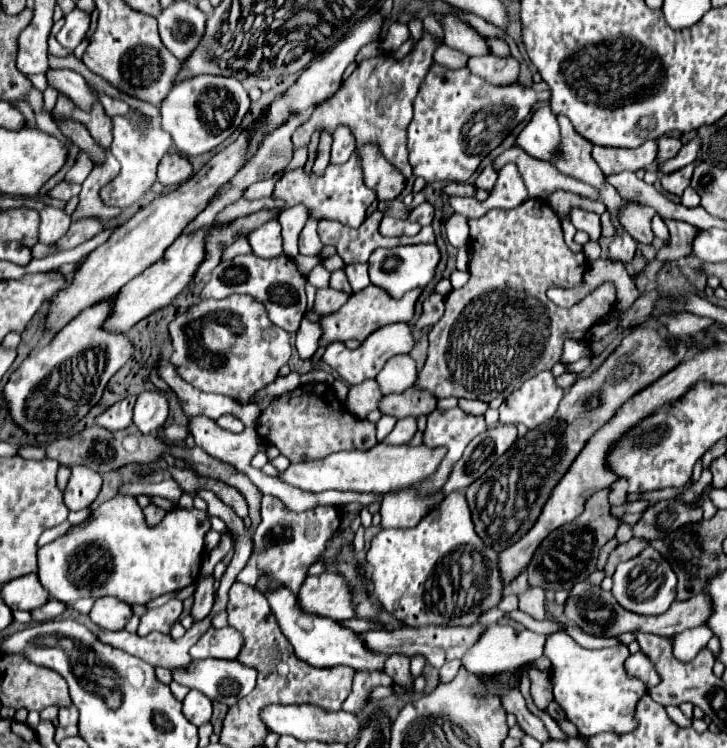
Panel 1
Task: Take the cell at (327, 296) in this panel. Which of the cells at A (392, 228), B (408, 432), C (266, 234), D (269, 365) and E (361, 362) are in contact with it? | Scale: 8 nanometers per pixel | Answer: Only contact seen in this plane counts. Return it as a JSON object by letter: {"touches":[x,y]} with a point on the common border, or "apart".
{"A":"apart","B":"apart","C":"apart","D":"apart","E":"apart"}

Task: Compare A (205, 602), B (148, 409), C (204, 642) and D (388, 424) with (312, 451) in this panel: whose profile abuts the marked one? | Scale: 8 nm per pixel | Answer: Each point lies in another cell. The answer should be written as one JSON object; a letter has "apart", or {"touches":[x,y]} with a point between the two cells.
{"A":"apart","B":"apart","C":"apart","D":{"touches":[375,432]}}

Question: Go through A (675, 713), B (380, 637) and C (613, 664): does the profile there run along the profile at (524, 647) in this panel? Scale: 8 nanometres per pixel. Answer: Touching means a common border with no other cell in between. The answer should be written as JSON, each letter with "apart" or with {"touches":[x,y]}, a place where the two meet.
{"A":"apart","B":{"touches":[475,643]},"C":{"touches":[544,644]}}

